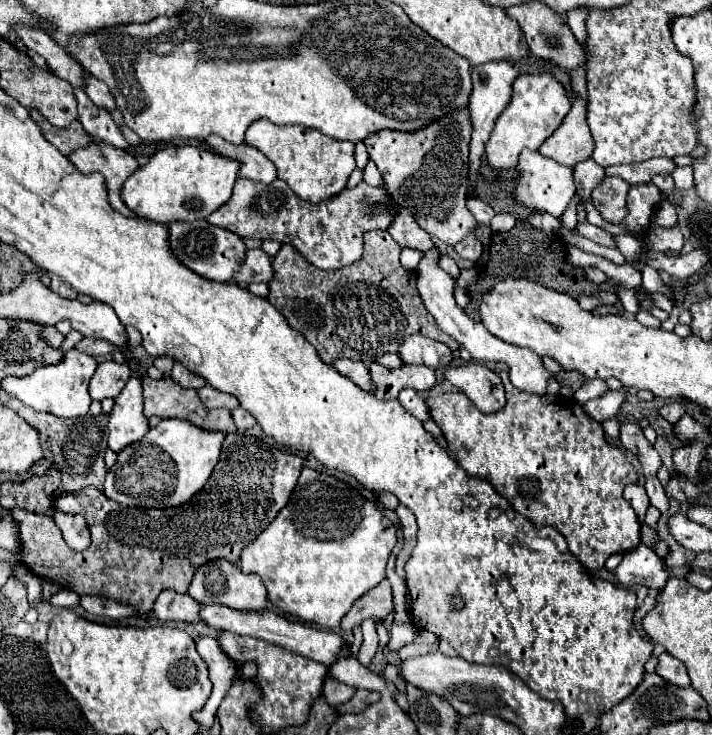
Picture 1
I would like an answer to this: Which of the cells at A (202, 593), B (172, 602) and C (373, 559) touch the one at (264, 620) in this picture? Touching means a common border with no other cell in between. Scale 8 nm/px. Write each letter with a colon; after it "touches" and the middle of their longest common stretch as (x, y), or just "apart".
A: touches (235, 609)
B: touches (198, 614)
C: touches (316, 625)

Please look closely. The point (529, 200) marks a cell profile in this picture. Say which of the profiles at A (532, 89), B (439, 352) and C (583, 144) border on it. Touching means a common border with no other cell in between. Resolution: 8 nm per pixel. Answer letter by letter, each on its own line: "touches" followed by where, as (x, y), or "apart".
A: touches (520, 153)
B: apart
C: touches (553, 159)

